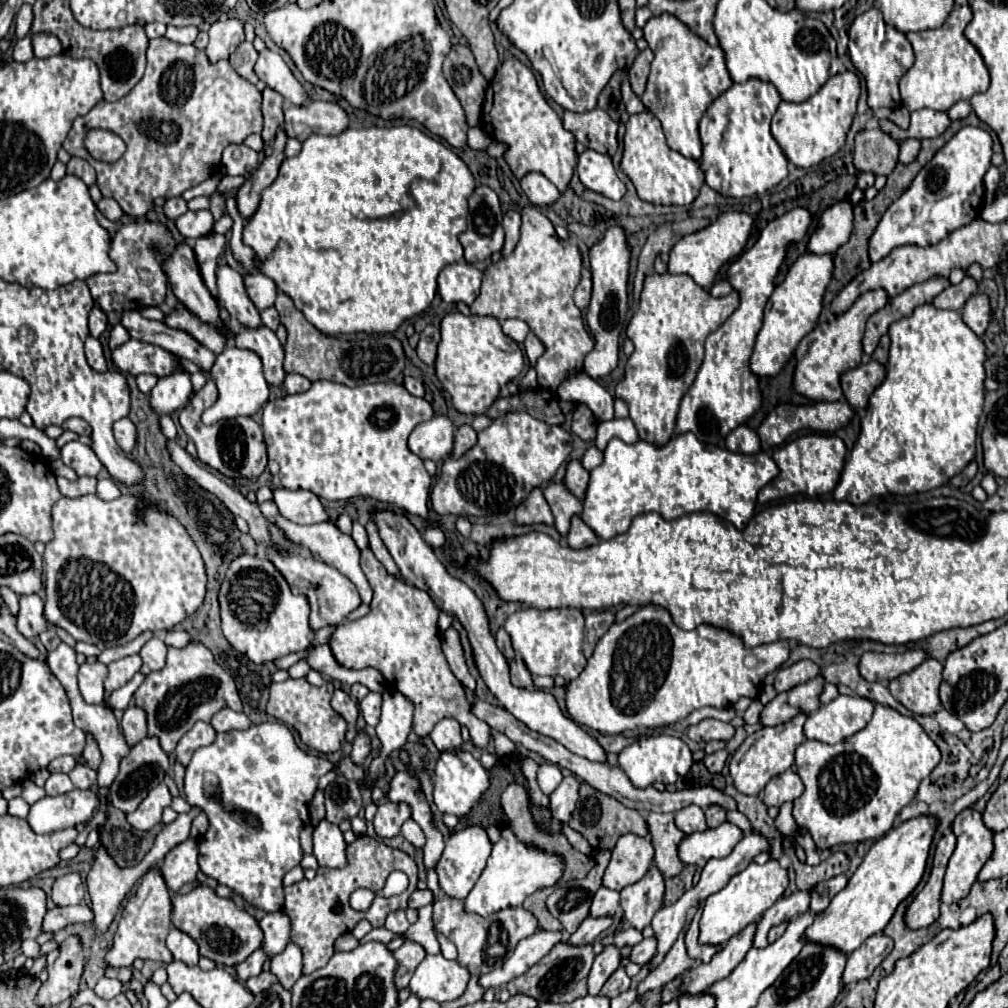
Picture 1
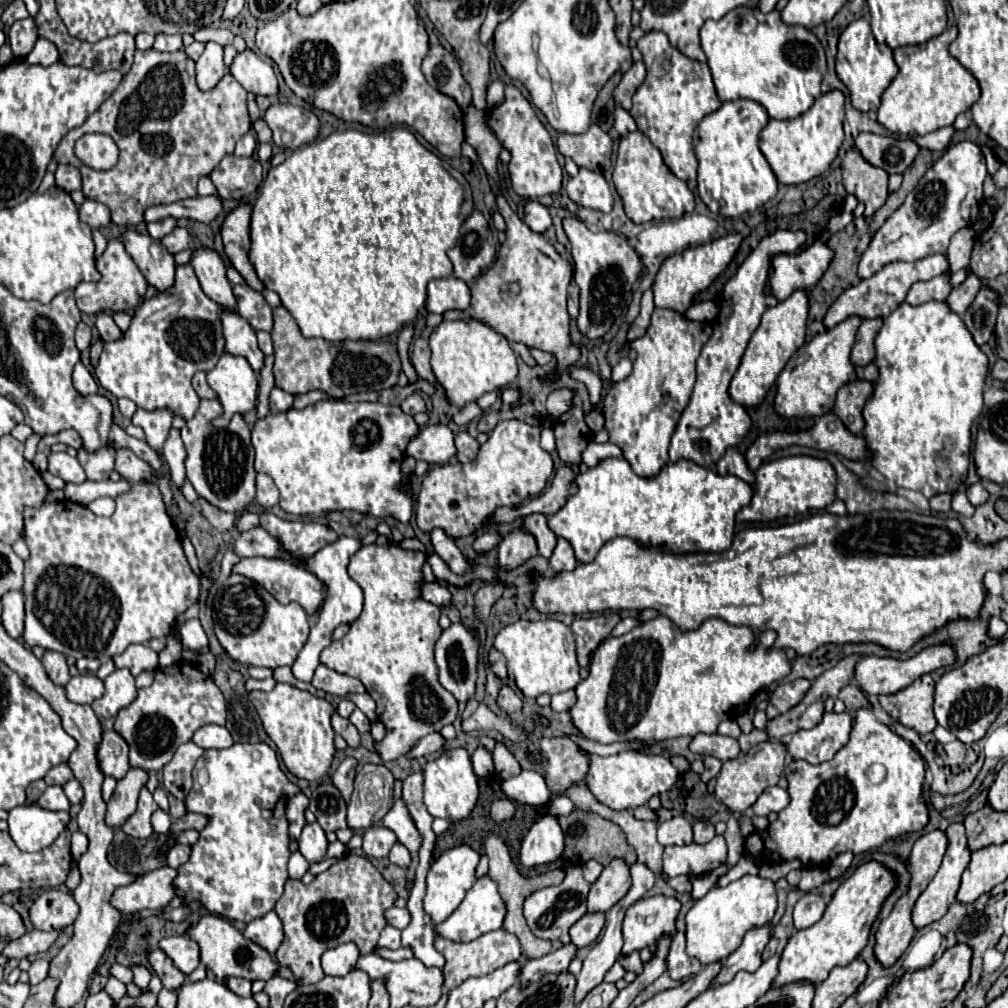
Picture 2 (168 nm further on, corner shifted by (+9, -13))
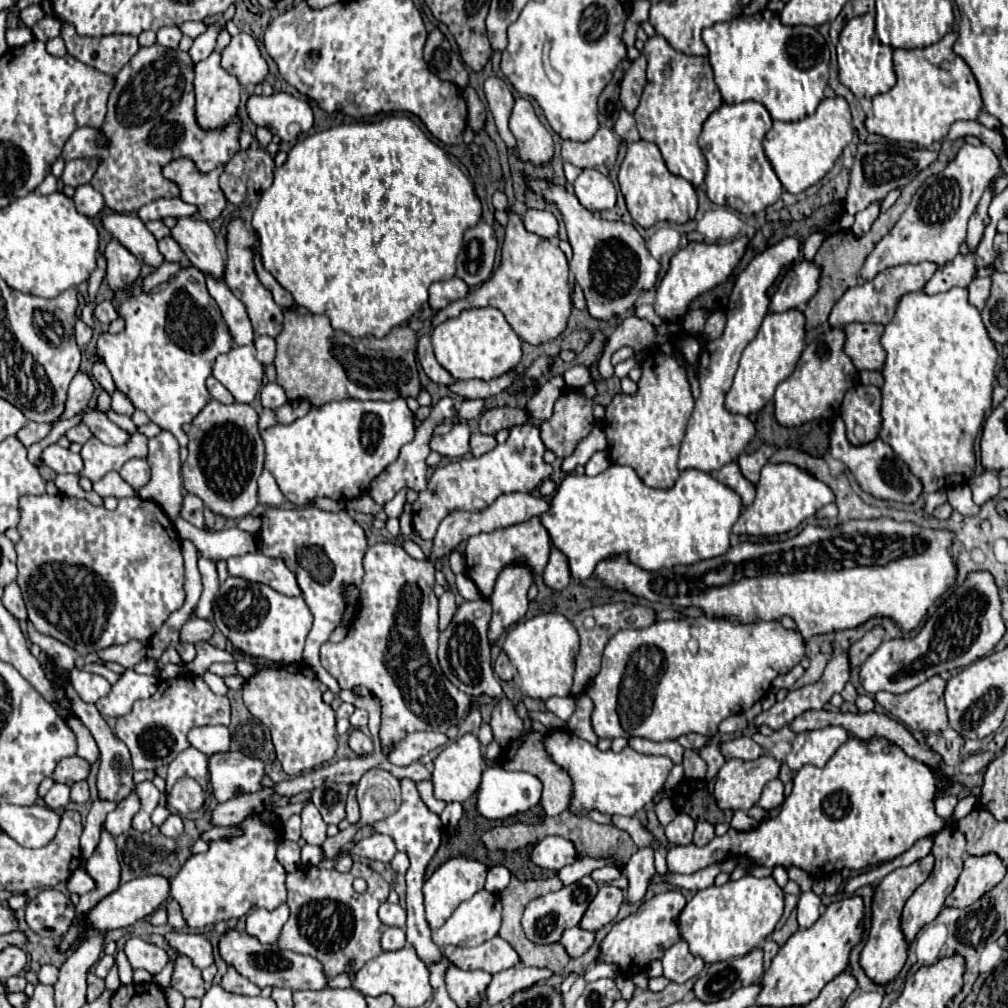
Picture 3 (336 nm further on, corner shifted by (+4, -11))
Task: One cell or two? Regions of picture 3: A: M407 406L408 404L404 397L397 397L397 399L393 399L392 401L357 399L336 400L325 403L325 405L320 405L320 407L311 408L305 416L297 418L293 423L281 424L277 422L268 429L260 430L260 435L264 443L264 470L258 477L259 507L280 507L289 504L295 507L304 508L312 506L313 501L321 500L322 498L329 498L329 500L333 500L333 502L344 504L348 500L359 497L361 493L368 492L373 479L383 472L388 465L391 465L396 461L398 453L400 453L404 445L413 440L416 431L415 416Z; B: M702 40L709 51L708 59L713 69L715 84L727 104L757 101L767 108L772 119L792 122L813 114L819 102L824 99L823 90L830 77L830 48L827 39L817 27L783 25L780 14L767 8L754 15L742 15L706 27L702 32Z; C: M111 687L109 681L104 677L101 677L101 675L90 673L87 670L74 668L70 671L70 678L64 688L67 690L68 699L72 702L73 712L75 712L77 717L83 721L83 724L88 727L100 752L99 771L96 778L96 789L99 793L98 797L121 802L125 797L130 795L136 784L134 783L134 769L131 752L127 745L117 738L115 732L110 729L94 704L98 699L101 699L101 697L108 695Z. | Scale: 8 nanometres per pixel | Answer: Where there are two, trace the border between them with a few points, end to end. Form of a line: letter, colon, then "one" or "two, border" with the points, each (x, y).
A: two, border (264, 469), (276, 480), (278, 488), (288, 503)
B: one
C: two, border (68, 682), (83, 700), (93, 704)

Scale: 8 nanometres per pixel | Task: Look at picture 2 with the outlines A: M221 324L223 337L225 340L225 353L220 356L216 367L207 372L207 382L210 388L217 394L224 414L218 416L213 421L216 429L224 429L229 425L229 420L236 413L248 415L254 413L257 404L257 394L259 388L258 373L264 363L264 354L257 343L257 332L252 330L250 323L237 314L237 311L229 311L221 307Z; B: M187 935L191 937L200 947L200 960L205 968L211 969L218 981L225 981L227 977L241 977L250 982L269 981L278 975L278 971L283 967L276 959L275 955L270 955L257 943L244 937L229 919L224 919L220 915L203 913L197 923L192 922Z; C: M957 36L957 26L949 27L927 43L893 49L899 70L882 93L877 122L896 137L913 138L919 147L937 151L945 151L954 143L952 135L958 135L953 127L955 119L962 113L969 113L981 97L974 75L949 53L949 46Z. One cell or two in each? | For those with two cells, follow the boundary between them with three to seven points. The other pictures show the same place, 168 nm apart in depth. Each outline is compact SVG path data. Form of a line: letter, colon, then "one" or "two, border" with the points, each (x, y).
A: two, border (225, 352), (241, 355), (257, 373)
B: one
C: two, border (952, 126), (941, 126), (921, 136), (916, 135), (912, 137)

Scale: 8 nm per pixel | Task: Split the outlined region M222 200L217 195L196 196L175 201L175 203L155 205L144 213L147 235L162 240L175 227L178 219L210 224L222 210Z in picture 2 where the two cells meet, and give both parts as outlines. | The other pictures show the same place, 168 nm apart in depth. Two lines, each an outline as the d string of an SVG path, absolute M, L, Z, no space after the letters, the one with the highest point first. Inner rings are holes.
M217 195L196 196L175 201L175 203L155 205L144 213L144 223L150 224L165 217L174 220L188 219L191 222L210 224L222 210L222 200Z
M165 217L162 220L147 224L146 234L150 235L152 239L162 240L165 235L168 235L175 227L177 227L177 221L172 217Z

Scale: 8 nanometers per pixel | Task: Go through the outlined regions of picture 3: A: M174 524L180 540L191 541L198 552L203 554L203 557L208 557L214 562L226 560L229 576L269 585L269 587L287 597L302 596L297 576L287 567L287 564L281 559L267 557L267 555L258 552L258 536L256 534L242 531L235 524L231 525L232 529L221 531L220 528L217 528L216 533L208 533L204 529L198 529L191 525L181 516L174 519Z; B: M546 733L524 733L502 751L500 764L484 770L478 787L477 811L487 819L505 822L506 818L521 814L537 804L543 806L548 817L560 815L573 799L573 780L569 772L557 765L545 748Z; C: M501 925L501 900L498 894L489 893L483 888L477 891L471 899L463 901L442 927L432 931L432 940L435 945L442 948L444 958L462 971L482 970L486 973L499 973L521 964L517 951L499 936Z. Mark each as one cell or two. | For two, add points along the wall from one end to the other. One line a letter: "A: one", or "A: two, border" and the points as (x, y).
A: two, border (257, 552), (229, 556), (225, 559)
B: two, border (498, 765), (508, 770), (531, 772), (542, 785), (540, 803)
C: two, border (497, 933), (495, 936), (475, 946), (447, 944), (442, 948)

